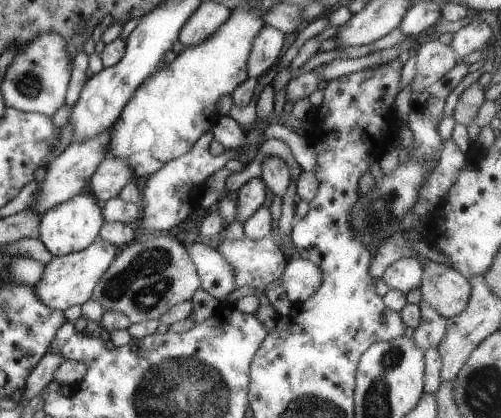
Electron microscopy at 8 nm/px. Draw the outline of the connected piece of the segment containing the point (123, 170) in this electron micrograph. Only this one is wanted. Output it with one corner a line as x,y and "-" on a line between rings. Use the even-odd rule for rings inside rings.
106,157
95,170
90,180
90,192
101,206
111,198
117,197
130,179
135,178
127,158

